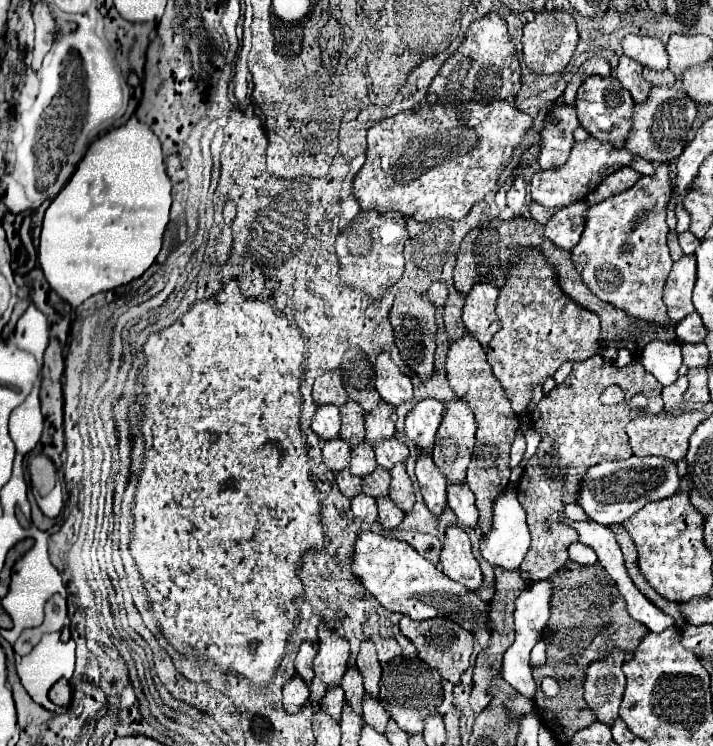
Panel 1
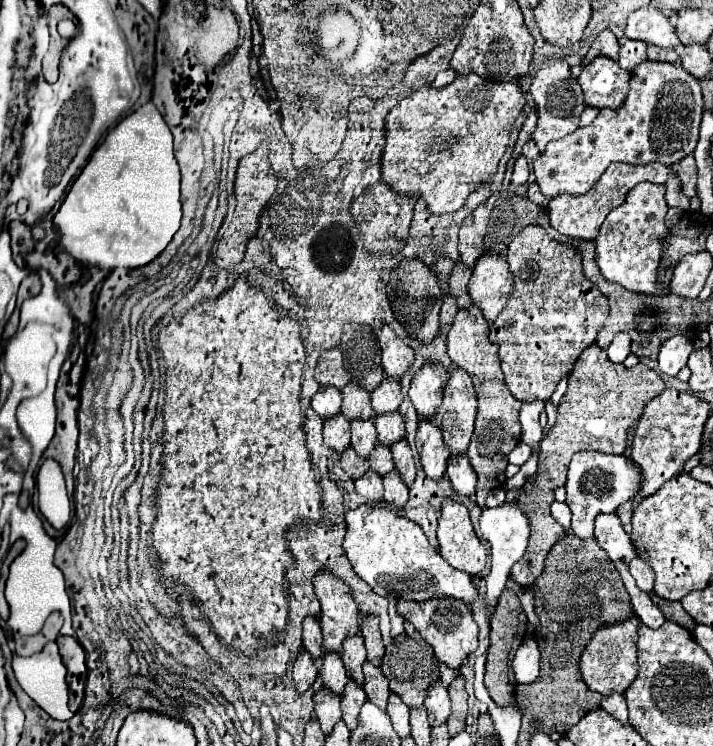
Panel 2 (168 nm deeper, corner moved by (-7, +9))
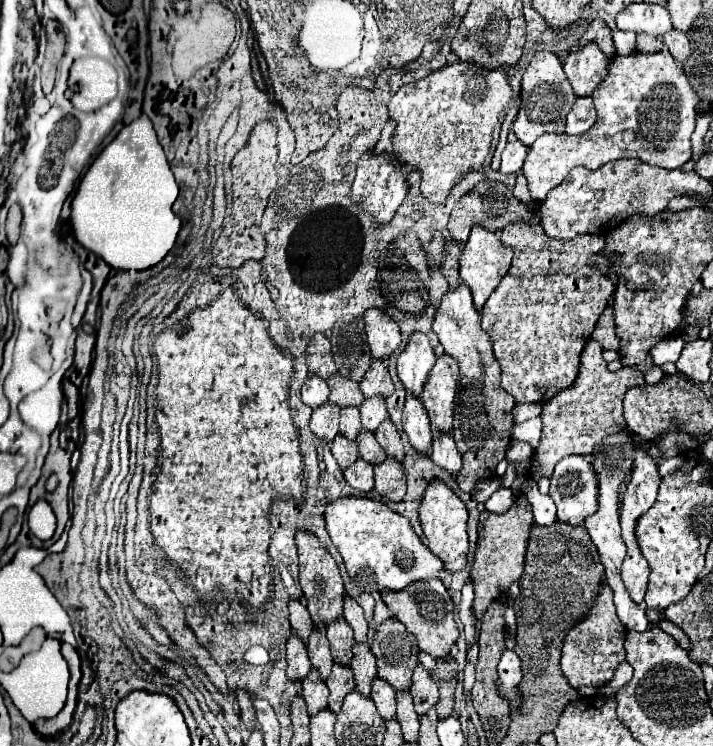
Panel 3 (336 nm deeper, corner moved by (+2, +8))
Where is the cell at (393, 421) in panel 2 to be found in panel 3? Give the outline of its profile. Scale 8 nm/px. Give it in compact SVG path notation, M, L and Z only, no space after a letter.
M378 396L366 398L360 408L362 408L362 428L366 428L370 432L374 432L380 426L380 422L384 422L388 418L386 402L382 396L380 398Z

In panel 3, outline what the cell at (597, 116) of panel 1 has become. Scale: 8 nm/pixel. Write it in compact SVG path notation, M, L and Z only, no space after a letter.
M588 42L586 46L578 46L578 50L568 52L564 72L576 96L590 96L608 74L608 58L602 54L598 44Z

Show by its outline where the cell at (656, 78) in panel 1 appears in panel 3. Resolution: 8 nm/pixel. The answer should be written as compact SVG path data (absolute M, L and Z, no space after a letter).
M636 34L636 50L638 52L658 52L664 48L662 38L648 36L648 34Z

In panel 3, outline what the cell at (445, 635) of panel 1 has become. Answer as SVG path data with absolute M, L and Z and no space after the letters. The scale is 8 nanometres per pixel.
M416 580L416 584L410 584L404 588L404 592L380 592L384 604L392 612L394 618L398 618L408 632L412 632L418 640L418 648L422 652L428 652L434 658L444 658L452 644L458 640L458 626L454 622L454 604L452 598L442 584L442 580Z

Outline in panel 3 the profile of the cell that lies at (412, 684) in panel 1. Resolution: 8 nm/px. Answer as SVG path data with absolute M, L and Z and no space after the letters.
M396 618L384 620L374 634L372 652L376 656L378 676L388 680L394 690L408 690L412 672L418 664L418 642Z

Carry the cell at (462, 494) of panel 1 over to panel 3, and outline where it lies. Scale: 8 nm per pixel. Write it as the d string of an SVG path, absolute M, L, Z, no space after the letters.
M434 434L432 438L432 448L430 448L430 458L446 468L450 474L458 474L458 470L462 468L462 458L460 452L456 450L456 444L452 440L452 434Z

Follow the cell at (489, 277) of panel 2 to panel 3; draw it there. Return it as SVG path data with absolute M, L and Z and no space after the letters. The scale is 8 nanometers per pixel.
M474 226L470 232L468 242L464 244L464 250L460 254L460 278L464 284L468 284L468 288L472 290L474 296L474 306L478 310L482 310L484 302L488 300L488 296L496 290L496 286L500 284L500 280L506 276L510 262L512 262L512 248L506 248L500 240L500 236L496 236L494 232L482 228L482 226Z

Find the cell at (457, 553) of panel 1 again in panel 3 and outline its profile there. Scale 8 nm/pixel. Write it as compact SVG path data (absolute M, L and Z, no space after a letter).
M432 480L432 484L428 484L424 492L418 516L424 536L428 540L428 548L444 562L444 568L450 572L462 570L466 566L466 556L468 556L468 534L466 534L468 510L464 502L442 480Z

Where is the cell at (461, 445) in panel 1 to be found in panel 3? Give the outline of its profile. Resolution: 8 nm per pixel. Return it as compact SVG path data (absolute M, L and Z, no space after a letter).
M448 354L438 356L438 360L424 384L424 392L422 392L424 408L430 416L432 428L436 432L452 430L456 384L458 384L456 360L452 360L452 356L448 356Z

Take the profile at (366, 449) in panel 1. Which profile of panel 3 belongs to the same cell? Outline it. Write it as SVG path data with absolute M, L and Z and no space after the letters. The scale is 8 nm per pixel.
M356 406L342 408L340 412L340 434L348 440L356 440L356 434L360 432L360 412Z

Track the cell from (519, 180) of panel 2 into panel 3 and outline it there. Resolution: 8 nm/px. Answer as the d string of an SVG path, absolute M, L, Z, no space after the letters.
M508 142L504 152L502 152L502 162L500 162L500 172L504 174L512 174L512 172L520 172L524 158L526 158L528 148L522 142Z

